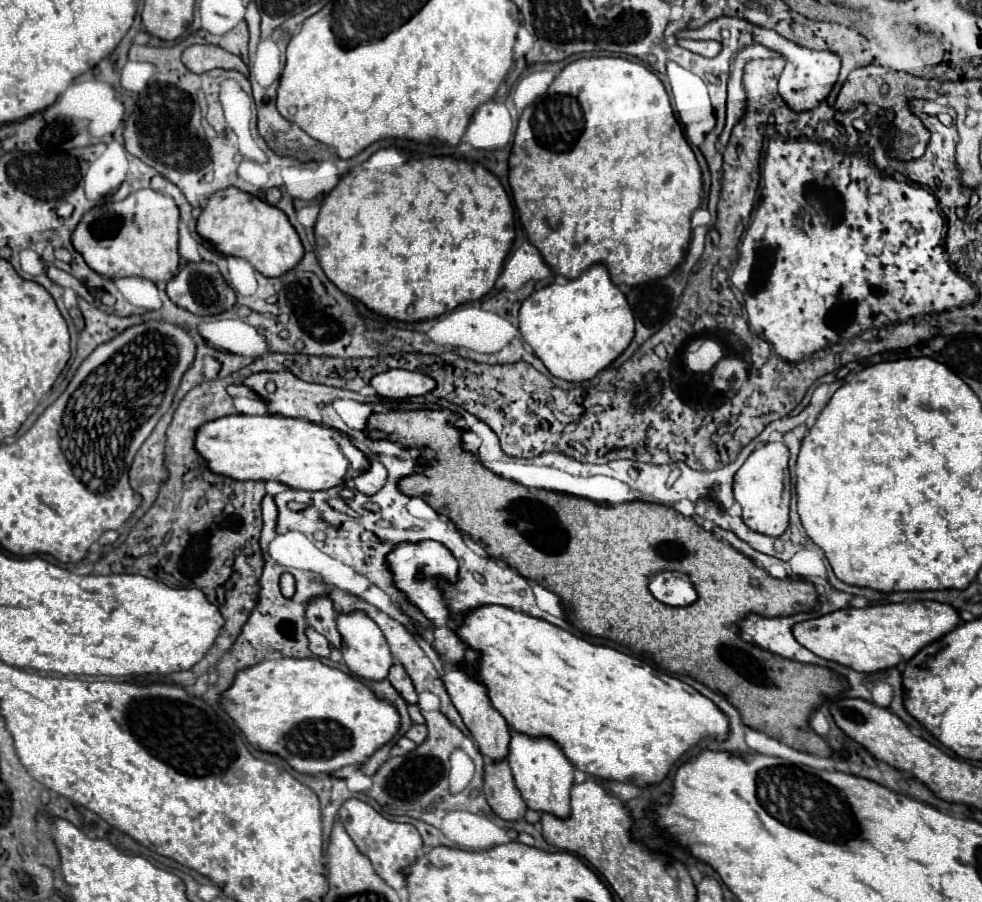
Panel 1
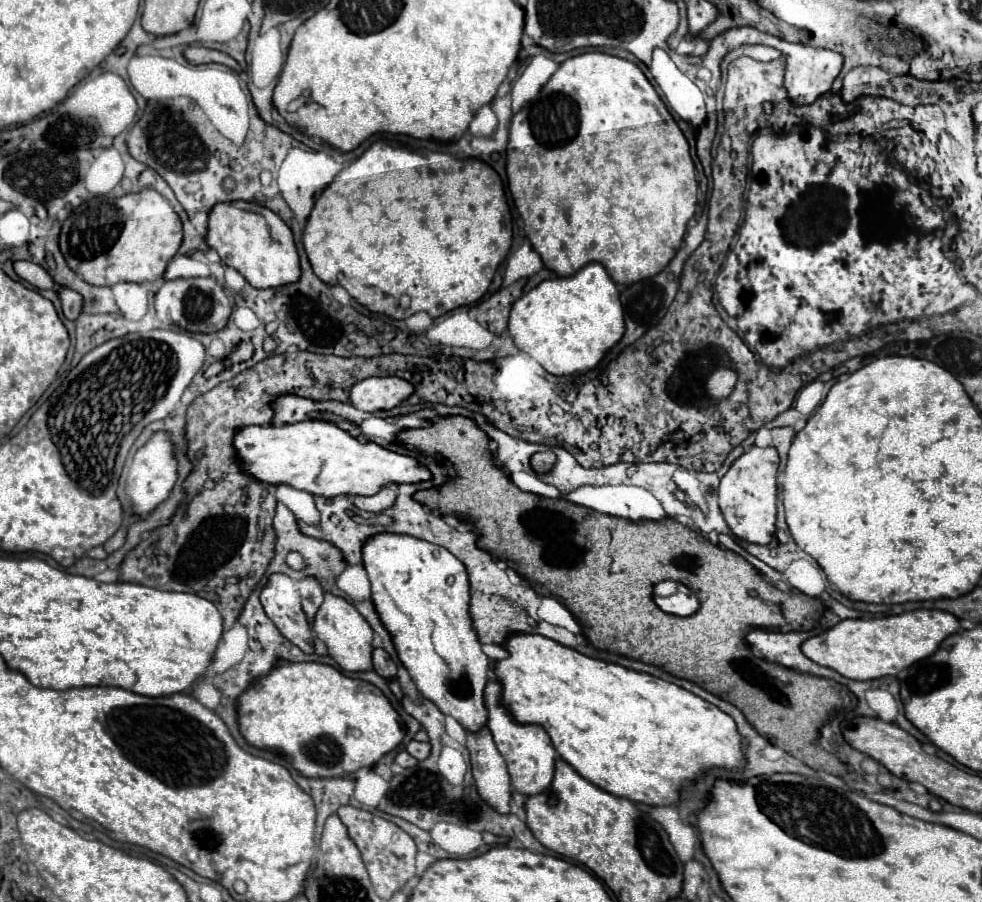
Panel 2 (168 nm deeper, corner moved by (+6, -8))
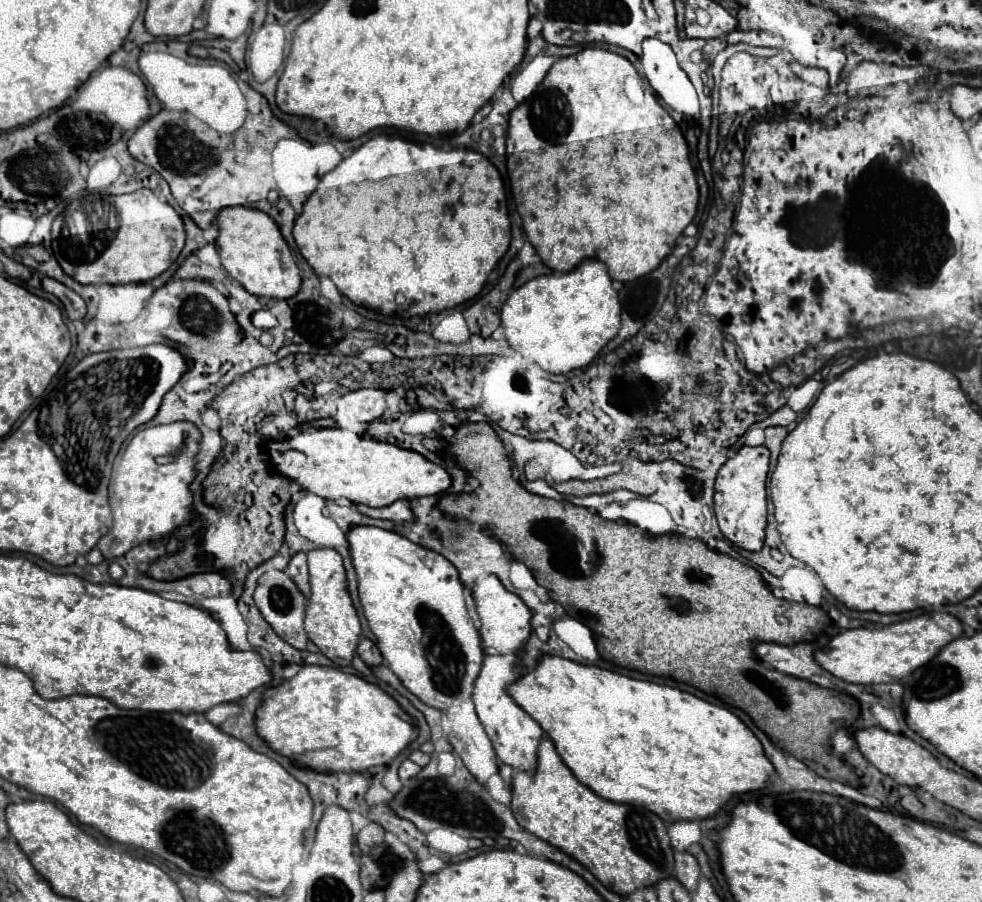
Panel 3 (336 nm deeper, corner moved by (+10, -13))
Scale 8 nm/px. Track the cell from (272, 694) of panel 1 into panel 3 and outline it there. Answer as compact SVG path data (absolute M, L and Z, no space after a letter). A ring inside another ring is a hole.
M304 665L296 677L266 689L262 695L262 705L256 709L256 731L270 749L290 757L294 765L318 773L362 773L368 767L386 765L418 735L406 713L380 687L366 683L356 675L342 673L336 667L320 665Z

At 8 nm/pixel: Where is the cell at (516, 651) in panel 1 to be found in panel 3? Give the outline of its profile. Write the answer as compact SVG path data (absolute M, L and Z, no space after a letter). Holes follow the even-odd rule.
M540 655L536 669L506 691L538 721L582 785L608 801L644 807L666 823L712 817L732 795L762 789L774 775L760 741L732 711L676 687Z

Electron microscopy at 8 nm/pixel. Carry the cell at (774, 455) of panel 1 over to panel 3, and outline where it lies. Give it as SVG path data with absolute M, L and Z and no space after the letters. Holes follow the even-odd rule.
M742 447L732 459L728 459L716 477L714 485L714 513L722 535L734 545L746 551L760 551L766 539L766 515L768 495L766 477L770 469L770 451L766 447Z

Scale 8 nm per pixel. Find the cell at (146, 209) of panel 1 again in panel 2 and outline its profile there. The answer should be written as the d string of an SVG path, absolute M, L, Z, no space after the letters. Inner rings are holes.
M144 188L138 194L124 194L120 198L92 198L64 220L60 232L60 250L68 266L88 284L112 286L118 282L154 282L162 280L168 262L182 244L182 222L172 206L154 190Z

